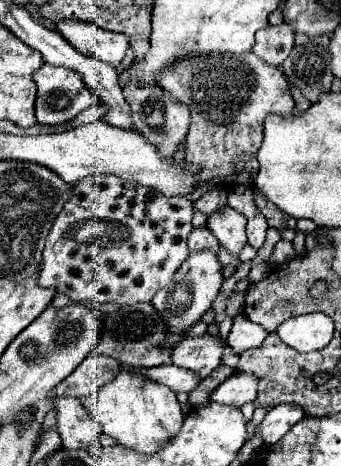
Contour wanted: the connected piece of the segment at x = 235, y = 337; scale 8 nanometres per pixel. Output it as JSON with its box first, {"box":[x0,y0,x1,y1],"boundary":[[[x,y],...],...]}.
{"box":[226,315,264,355],"boundary":[[[244,315],[234,317],[232,331],[226,339],[226,345],[230,345],[238,355],[248,349],[258,349],[264,341],[264,327],[248,321]]]}

